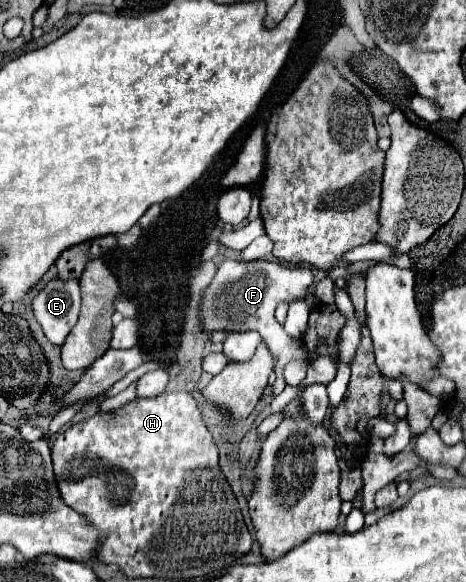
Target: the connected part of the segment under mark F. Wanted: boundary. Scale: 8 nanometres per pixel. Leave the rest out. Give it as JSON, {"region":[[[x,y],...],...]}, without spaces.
{"region":[[[225,260],[221,262],[213,282],[203,294],[201,302],[201,320],[205,330],[257,330],[261,338],[267,342],[269,350],[275,354],[276,374],[275,383],[272,386],[273,394],[279,395],[285,388],[283,368],[289,362],[309,362],[303,344],[295,344],[285,330],[275,320],[275,308],[281,302],[297,302],[305,298],[305,286],[311,286],[313,274],[309,268],[285,268],[279,262],[259,260],[259,262],[235,262]]]}

